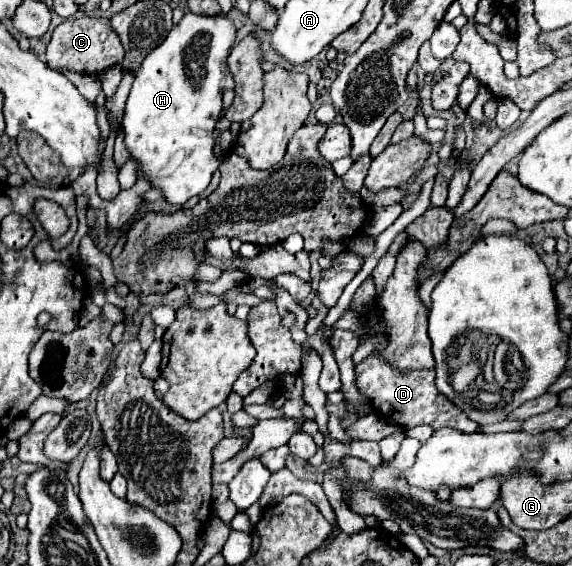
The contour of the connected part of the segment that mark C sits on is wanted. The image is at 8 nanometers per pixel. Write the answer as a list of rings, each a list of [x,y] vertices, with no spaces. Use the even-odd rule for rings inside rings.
[[[80,17],[80,19],[66,19],[60,23],[46,49],[46,65],[52,69],[70,69],[76,73],[86,73],[86,75],[96,75],[102,77],[104,71],[110,67],[122,63],[124,59],[124,47],[116,35],[116,31],[110,27],[106,17]]]

